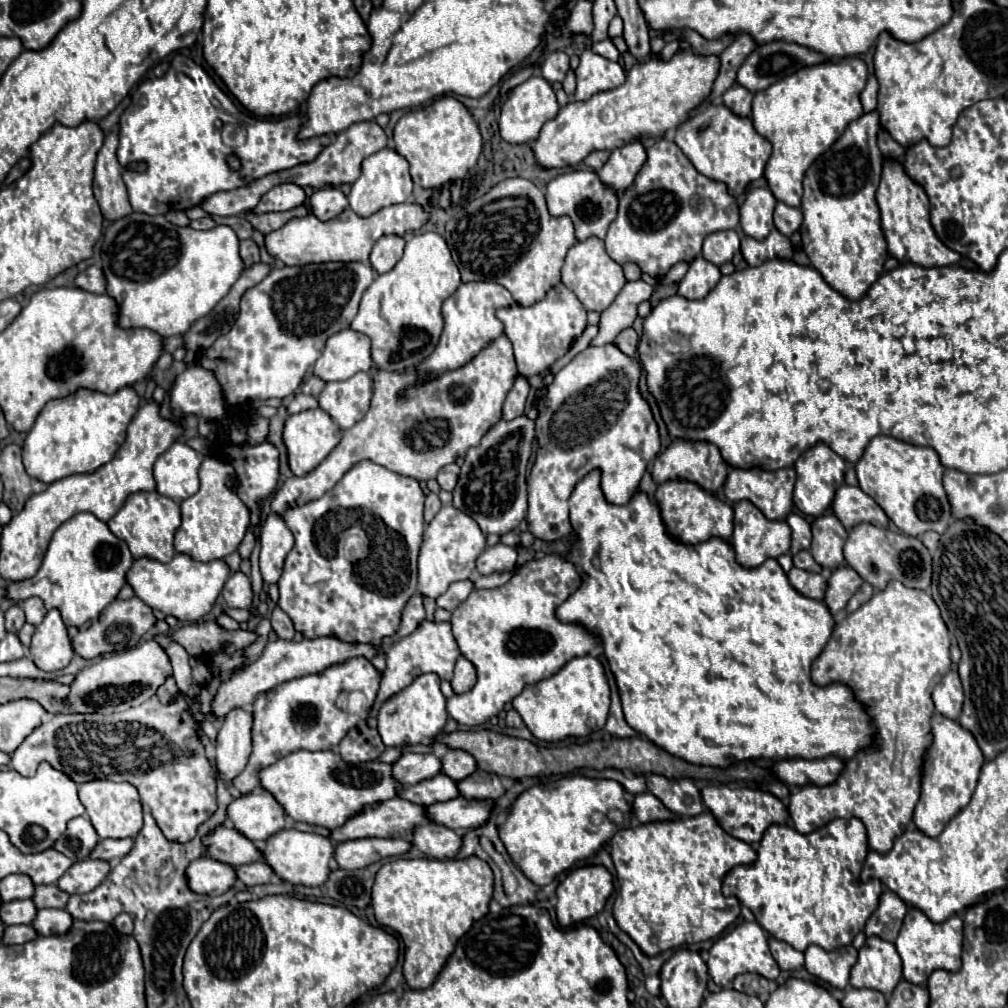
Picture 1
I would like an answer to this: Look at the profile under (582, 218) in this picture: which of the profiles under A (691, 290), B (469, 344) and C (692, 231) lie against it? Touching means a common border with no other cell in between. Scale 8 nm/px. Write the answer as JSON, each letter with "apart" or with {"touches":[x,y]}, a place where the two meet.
{"A":"apart","B":"apart","C":{"touches":[614,218]}}

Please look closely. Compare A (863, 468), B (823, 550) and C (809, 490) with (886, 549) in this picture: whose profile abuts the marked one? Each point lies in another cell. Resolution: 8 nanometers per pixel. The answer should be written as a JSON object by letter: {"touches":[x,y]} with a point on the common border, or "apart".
{"A":{"touches":[910,535]},"B":{"touches":[843,546]},"C":"apart"}

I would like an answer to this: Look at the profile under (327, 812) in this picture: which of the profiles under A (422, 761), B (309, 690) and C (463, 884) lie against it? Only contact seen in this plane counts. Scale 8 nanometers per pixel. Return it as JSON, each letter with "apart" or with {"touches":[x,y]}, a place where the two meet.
{"A":{"touches":[393,777]},"B":{"touches":[288,754]},"C":"apart"}

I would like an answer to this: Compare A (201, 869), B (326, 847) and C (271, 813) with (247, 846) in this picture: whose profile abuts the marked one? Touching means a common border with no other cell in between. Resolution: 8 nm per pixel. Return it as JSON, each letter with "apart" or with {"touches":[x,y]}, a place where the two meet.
{"A":{"touches":[219,860]},"B":{"touches":[261,852]},"C":{"touches":[245,836]}}

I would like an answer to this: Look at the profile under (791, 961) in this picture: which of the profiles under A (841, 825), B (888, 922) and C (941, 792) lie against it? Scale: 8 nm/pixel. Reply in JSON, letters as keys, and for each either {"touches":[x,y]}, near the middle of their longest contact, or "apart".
{"A":{"touches":[787,942]},"B":"apart","C":"apart"}

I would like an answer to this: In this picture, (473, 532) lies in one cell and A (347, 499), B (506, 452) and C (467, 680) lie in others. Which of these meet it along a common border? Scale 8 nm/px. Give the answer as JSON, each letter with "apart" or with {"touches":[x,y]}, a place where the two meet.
{"A":{"touches":[417,558]},"B":{"touches":[468,516]},"C":"apart"}

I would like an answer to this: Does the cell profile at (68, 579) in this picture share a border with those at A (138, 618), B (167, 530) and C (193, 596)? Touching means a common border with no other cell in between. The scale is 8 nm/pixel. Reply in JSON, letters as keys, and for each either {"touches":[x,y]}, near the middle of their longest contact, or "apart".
{"A":{"touches":[105,608]},"B":{"touches":[122,539]},"C":{"touches":[128,572]}}

